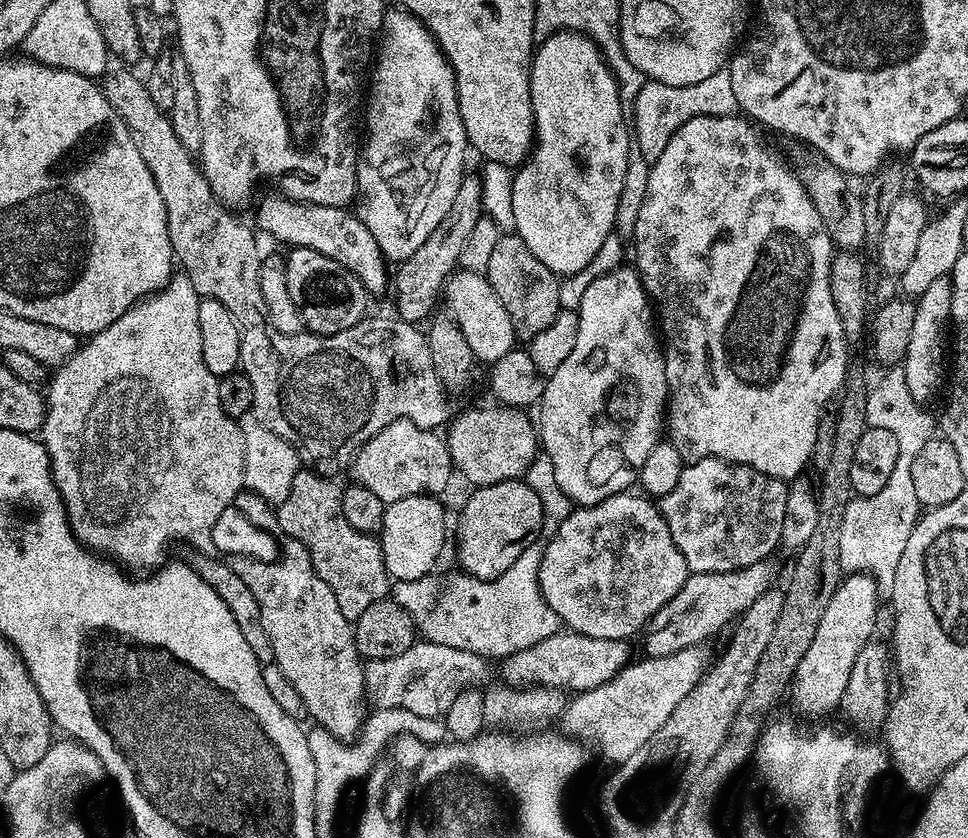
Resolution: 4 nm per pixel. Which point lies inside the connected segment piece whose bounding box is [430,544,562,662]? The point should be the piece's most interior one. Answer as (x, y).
(513, 614)

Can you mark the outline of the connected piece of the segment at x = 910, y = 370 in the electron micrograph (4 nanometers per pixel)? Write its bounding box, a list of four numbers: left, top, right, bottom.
[902,275,952,402]

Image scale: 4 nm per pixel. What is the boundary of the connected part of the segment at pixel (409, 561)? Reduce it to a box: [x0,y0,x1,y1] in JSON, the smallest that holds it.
[380,495,446,580]

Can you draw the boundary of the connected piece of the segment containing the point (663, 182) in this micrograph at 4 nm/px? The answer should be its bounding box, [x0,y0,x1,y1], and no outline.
[634,114,850,482]

